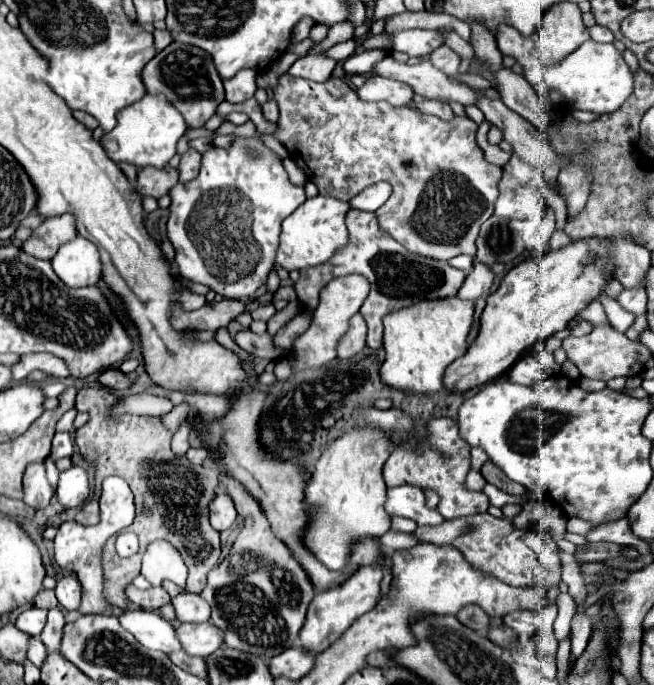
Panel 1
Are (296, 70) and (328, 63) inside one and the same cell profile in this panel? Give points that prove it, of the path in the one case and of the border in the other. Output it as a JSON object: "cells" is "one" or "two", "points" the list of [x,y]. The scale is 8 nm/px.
{"cells":"one","points":[[298,64]]}

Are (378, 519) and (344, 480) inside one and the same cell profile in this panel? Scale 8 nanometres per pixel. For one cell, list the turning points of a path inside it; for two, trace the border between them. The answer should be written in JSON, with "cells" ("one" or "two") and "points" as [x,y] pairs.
{"cells":"one","points":[[355,503]]}

